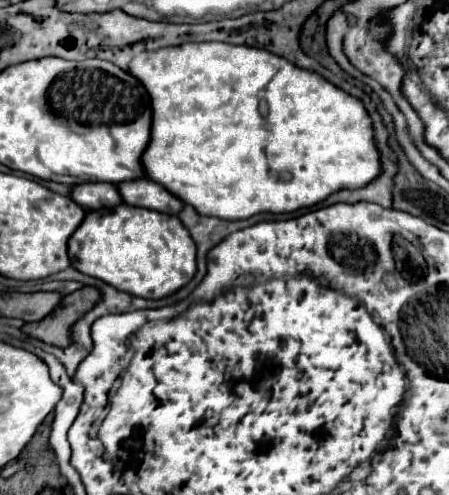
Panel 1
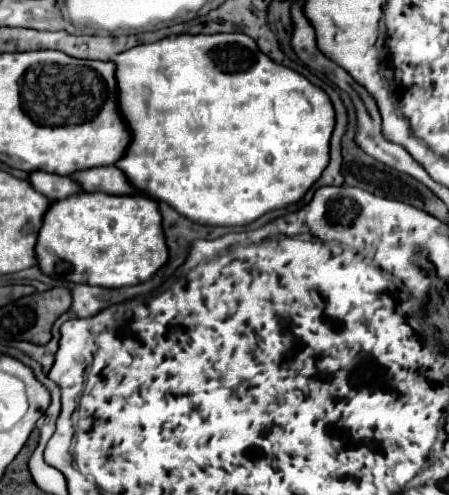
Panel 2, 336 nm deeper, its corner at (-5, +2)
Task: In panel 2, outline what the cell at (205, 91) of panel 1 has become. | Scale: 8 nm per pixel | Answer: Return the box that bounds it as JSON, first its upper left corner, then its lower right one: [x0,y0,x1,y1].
[112,32,336,226]

